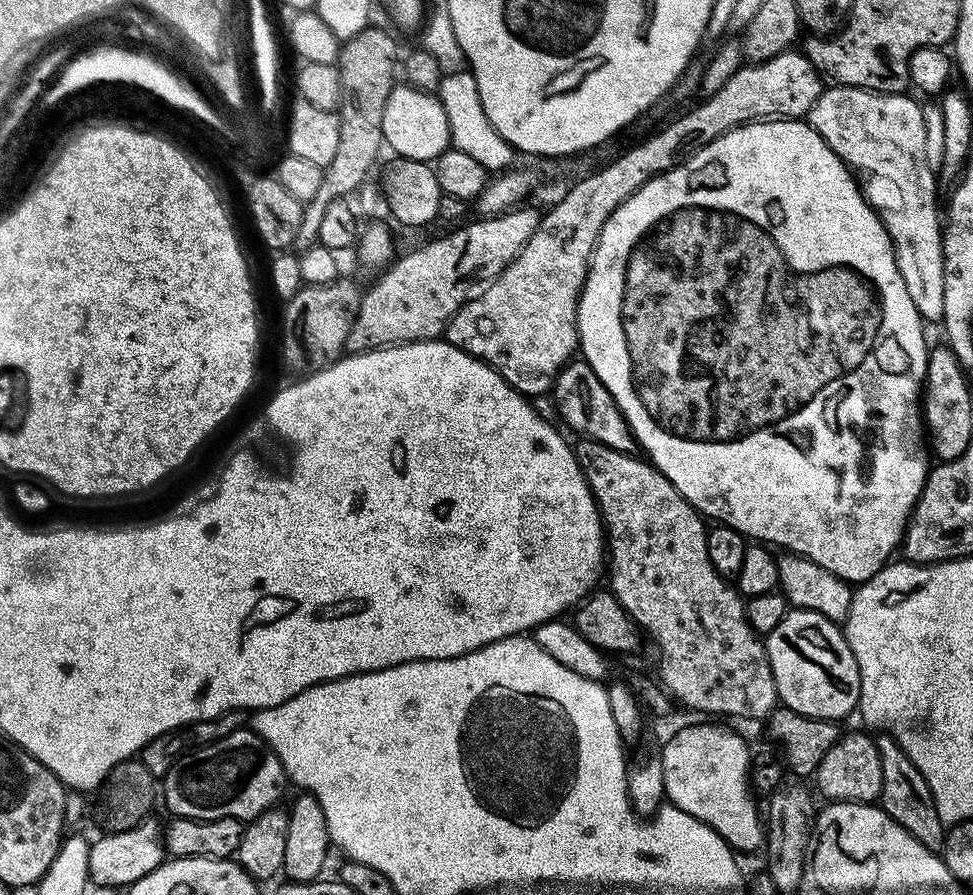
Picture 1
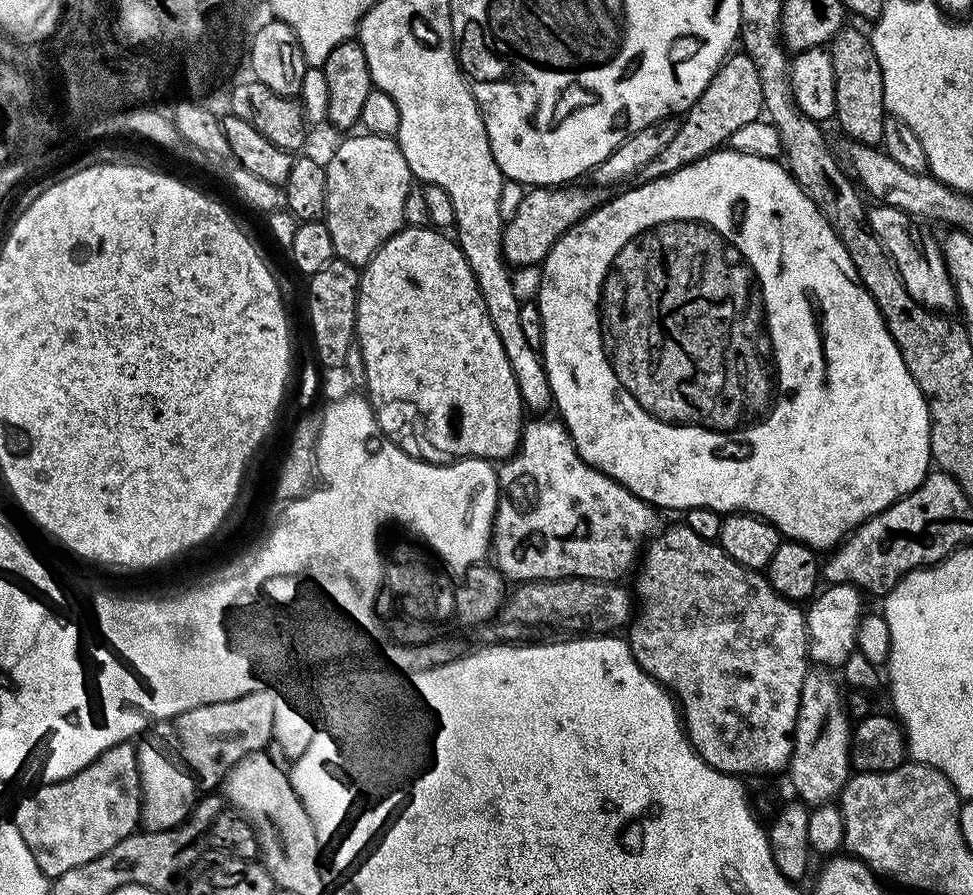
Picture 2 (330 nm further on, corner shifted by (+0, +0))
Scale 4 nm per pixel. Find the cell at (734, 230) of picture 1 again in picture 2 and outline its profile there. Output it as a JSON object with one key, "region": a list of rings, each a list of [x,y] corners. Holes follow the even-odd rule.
{"region":[[[717,150],[709,156],[703,156],[693,164],[687,164],[685,168],[678,169],[668,176],[660,176],[657,180],[640,182],[637,188],[616,196],[612,201],[601,203],[596,211],[589,212],[584,219],[580,220],[550,250],[550,254],[542,265],[544,273],[540,276],[540,300],[538,307],[541,314],[541,326],[543,328],[542,359],[544,369],[550,378],[550,390],[554,401],[555,411],[559,419],[568,430],[572,438],[572,445],[578,450],[580,457],[591,466],[599,468],[610,478],[614,478],[622,486],[629,488],[638,498],[642,498],[648,504],[657,509],[680,508],[712,508],[721,514],[735,514],[746,512],[754,516],[760,516],[768,520],[779,530],[781,537],[789,540],[797,540],[803,544],[809,544],[817,550],[832,550],[839,545],[840,541],[856,531],[856,527],[865,524],[872,516],[879,512],[885,512],[895,500],[900,500],[906,494],[910,494],[917,486],[928,477],[932,459],[932,443],[930,442],[930,430],[932,423],[928,417],[928,403],[924,400],[922,390],[914,382],[910,370],[906,370],[906,362],[902,362],[902,354],[890,334],[886,330],[886,322],[864,285],[853,275],[850,254],[842,246],[838,234],[826,222],[826,218],[818,210],[818,206],[802,190],[802,186],[792,177],[792,173],[779,159],[767,160],[758,158],[754,154],[742,154],[731,150]]]}

